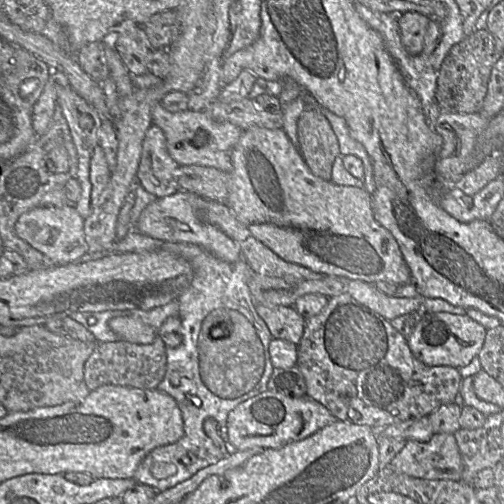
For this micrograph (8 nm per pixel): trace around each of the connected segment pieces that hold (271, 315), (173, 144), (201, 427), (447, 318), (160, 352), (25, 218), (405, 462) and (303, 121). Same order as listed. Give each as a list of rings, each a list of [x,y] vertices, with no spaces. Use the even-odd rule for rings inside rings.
[[[257,304],[256,309],[274,339],[299,344],[306,320],[293,306],[267,307]]]
[[[160,104],[152,107],[151,117],[152,124],[163,131],[169,155],[179,166],[199,165],[213,167],[227,174],[231,173],[232,150],[243,131],[240,127],[230,122],[213,119],[204,111],[185,110],[172,113]]]
[[[198,398],[185,399],[181,404],[181,413],[184,423],[183,437],[173,444],[157,447],[153,449],[137,468],[133,479],[138,484],[145,484],[154,488],[157,492],[168,490],[179,483],[182,483],[194,476],[201,469],[213,465],[229,454],[227,440],[222,438],[222,428],[213,418],[208,418],[205,422],[204,412],[199,406]],[[166,464],[174,464],[176,471],[166,478],[157,478],[151,472],[151,468],[156,468],[156,472],[166,471]]]
[[[427,313],[407,337],[412,354],[429,366],[462,368],[477,356],[483,347],[487,329],[467,314]]]
[[[157,337],[152,344],[133,344],[126,341],[98,343],[84,365],[84,381],[90,391],[114,385],[139,389],[156,389],[167,372],[167,346]]]
[[[74,205],[61,208],[38,207],[22,214],[15,224],[16,234],[33,248],[50,258],[55,266],[75,263],[89,250],[85,233],[85,219]]]
[[[434,433],[429,441],[406,440],[402,450],[388,466],[396,472],[423,479],[461,479],[463,463],[453,433]]]
[[[320,106],[315,109],[306,109],[298,122],[298,145],[299,151],[309,167],[310,171],[324,180],[331,179],[334,161],[340,157],[338,139],[327,118],[320,113]]]

